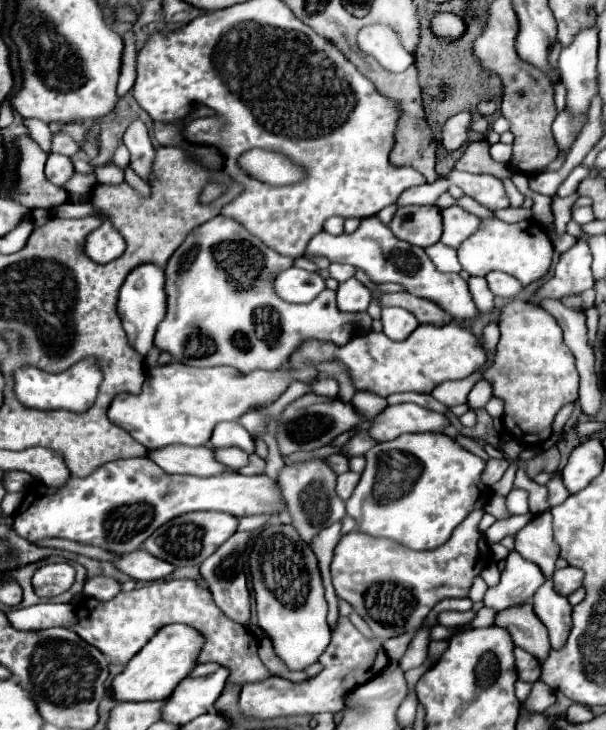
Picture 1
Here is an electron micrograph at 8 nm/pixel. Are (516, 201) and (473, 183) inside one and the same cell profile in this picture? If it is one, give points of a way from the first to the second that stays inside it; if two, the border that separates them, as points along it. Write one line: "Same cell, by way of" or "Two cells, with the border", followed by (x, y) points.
Two cells, with the border (503, 179), (503, 186), (505, 187), (505, 192), (507, 193), (507, 197), (509, 198), (510, 206)

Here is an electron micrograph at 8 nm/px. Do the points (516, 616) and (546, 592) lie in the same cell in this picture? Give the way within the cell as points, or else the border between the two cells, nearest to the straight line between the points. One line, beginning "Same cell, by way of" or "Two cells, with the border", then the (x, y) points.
Two cells, with the border (531, 602), (534, 612), (542, 621), (542, 624), (544, 624), (544, 626), (546, 626), (547, 628), (549, 641), (553, 649)

